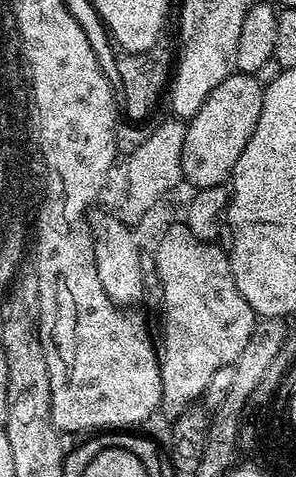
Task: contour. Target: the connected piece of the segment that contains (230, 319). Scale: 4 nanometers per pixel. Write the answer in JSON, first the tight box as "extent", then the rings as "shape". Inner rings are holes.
{"extent":[152,223,256,419],"shape":[[[183,223],[167,233],[157,258],[152,262],[153,272],[158,272],[158,285],[162,288],[162,345],[160,341],[160,379],[162,380],[161,416],[175,419],[195,404],[208,387],[208,379],[225,365],[233,365],[240,351],[248,343],[256,324],[254,308],[240,295],[236,279],[232,279],[230,254],[218,243],[202,241]]]}

